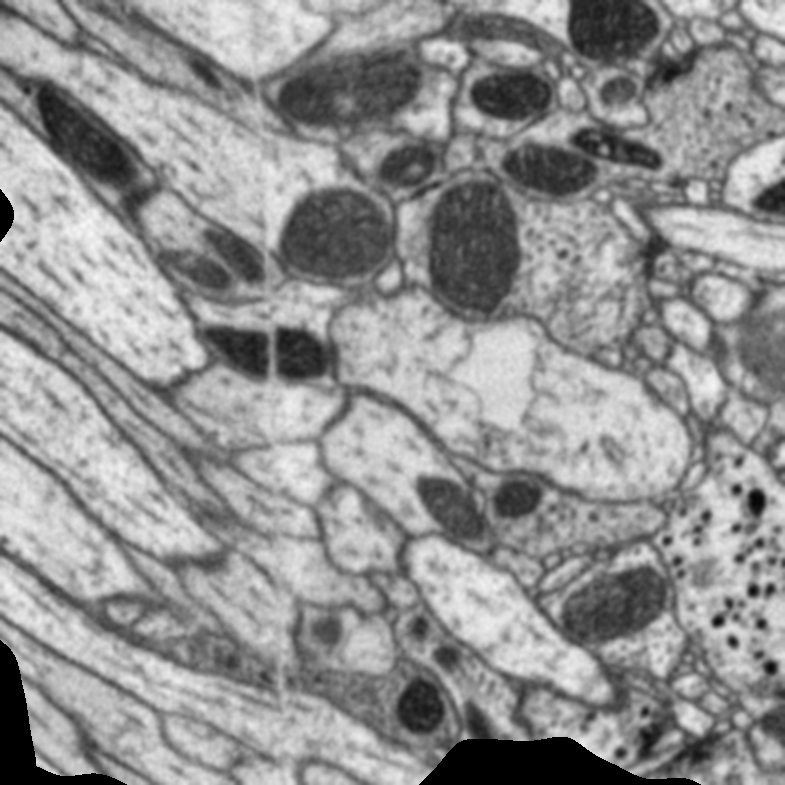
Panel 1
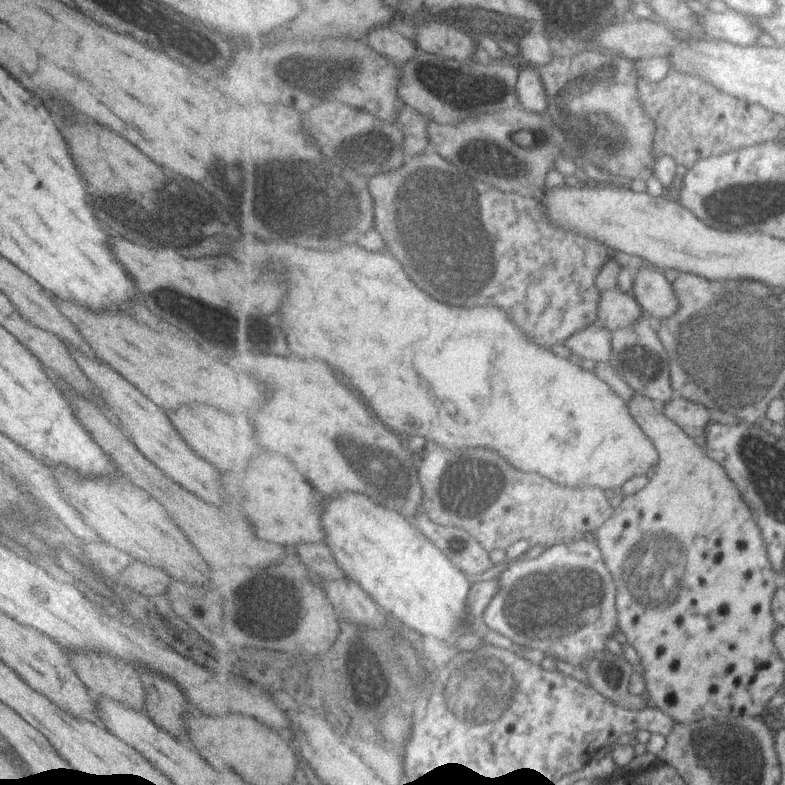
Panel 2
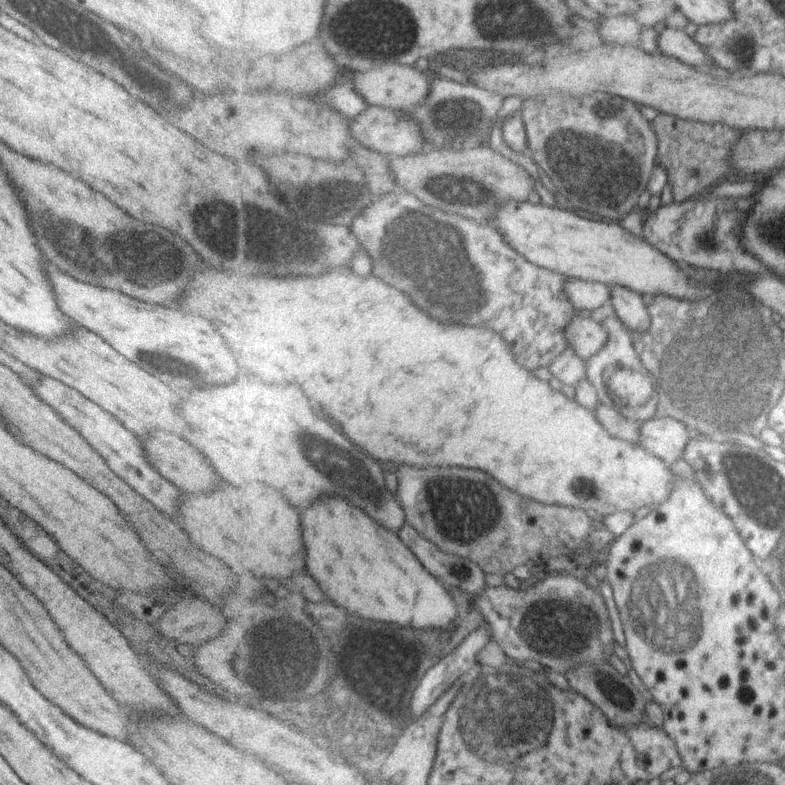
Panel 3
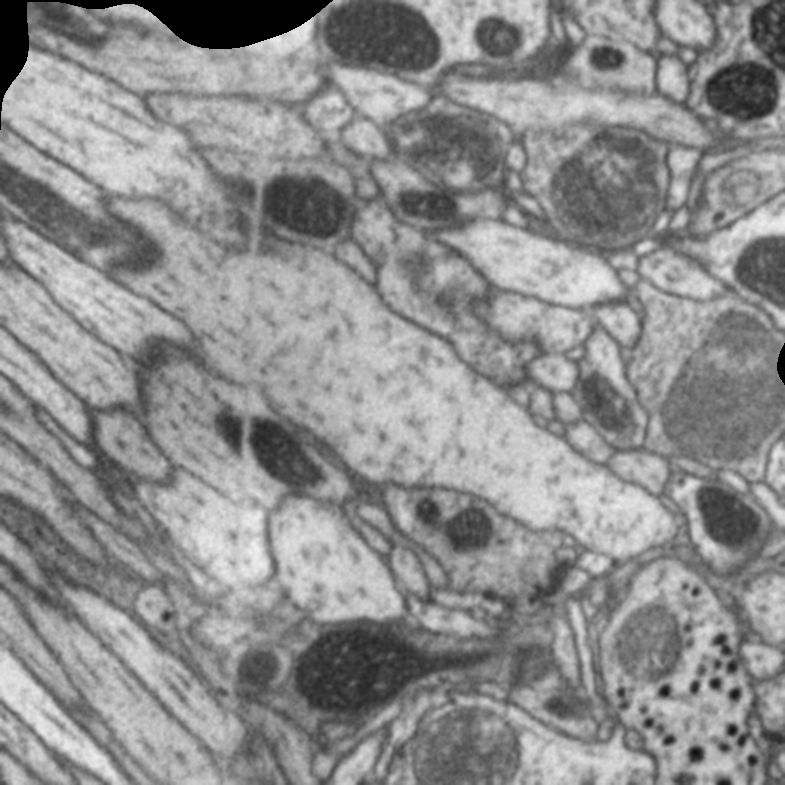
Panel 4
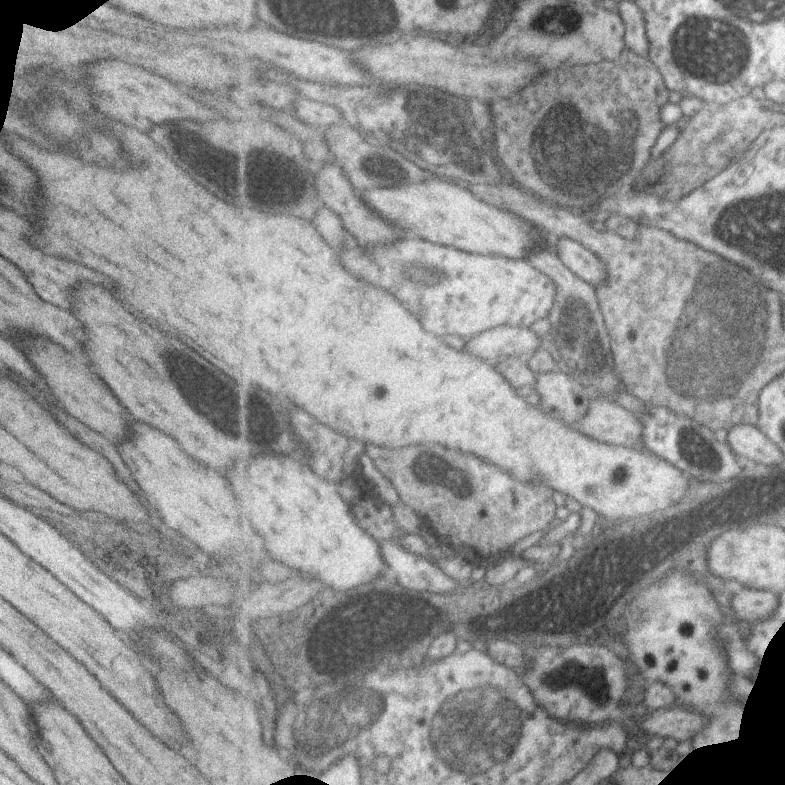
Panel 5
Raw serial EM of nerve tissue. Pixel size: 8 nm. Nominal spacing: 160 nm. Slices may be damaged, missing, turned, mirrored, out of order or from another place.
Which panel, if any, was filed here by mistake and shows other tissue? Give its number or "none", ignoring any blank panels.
none

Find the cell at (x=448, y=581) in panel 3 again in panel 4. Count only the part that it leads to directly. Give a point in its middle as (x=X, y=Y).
(x=405, y=563)

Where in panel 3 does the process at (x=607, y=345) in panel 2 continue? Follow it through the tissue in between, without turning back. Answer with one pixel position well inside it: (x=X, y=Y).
(x=570, y=369)

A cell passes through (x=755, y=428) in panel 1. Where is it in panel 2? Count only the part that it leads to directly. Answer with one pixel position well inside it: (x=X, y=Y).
(x=693, y=418)

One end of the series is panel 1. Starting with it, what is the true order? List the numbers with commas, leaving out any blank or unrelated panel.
1, 2, 3, 4, 5

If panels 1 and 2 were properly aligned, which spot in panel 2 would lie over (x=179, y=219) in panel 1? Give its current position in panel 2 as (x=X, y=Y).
(x=161, y=191)

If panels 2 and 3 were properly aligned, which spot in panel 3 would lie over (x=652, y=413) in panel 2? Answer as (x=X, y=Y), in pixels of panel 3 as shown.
(x=652, y=440)

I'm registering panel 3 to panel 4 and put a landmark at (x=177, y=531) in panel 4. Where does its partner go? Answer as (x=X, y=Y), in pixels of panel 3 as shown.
(x=183, y=514)

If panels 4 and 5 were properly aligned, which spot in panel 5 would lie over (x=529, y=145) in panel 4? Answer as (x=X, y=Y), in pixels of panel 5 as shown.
(x=510, y=114)

